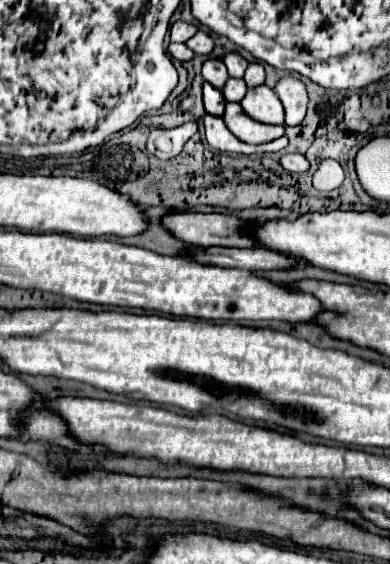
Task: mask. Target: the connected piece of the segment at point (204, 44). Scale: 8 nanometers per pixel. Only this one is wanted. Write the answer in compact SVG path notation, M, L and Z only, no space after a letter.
M199 31L193 39L189 39L187 43L185 43L189 49L193 49L197 55L209 55L211 51L213 51L213 47L215 47L215 43L213 43L213 39L207 35L207 33L203 33L203 31Z

